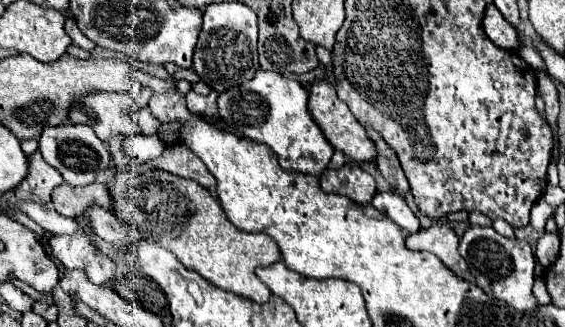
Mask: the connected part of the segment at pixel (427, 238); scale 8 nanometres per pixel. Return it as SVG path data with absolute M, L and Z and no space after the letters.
M431 225L429 229L421 229L419 233L413 233L405 239L407 247L417 251L431 251L437 255L455 275L463 277L465 281L473 281L473 275L465 263L463 269L463 257L457 251L459 237L449 225Z

